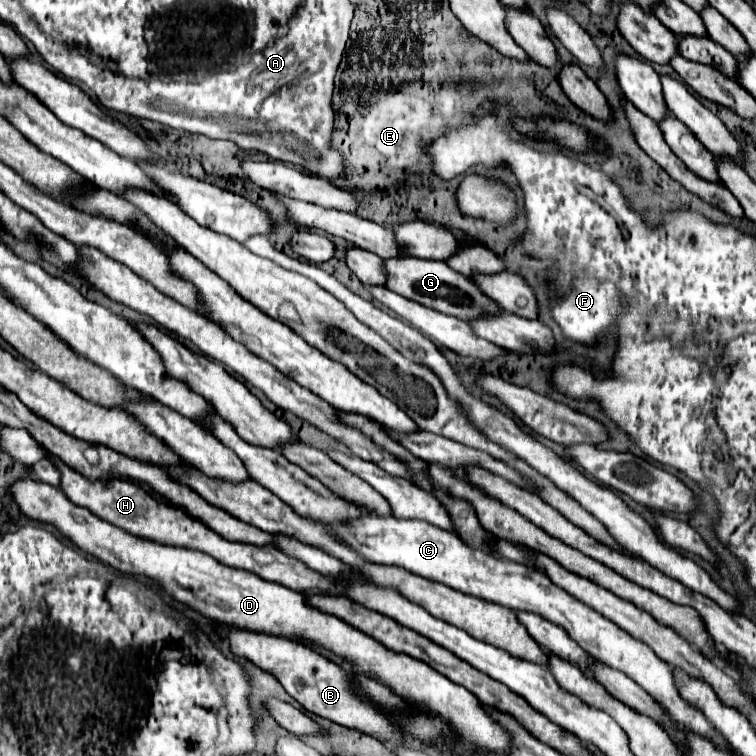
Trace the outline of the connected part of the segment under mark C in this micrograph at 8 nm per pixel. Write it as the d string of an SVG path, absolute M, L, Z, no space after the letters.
M364 514L360 520L332 526L332 530L340 536L340 540L344 540L348 546L352 546L356 552L360 552L360 556L364 556L370 562L402 566L418 576L424 576L434 582L442 582L468 596L478 596L482 600L488 600L512 610L534 612L546 618L548 622L558 624L568 632L568 636L572 636L572 640L576 640L600 664L608 664L610 668L624 672L636 684L640 684L660 706L666 708L666 712L672 716L676 724L680 724L688 732L700 734L702 738L710 740L718 748L732 750L724 740L724 736L720 736L720 732L716 732L716 728L708 724L708 718L704 718L704 714L698 708L690 706L680 696L672 668L664 660L660 660L648 644L632 638L612 620L606 620L596 610L588 608L586 604L580 604L580 600L574 600L574 596L568 596L568 592L564 592L562 588L556 588L556 584L552 584L548 576L532 568L526 568L522 564L498 558L480 548L474 548L474 546L470 548L454 532L444 532L442 528L424 524L422 520L398 520L394 516L378 518L378 516Z

